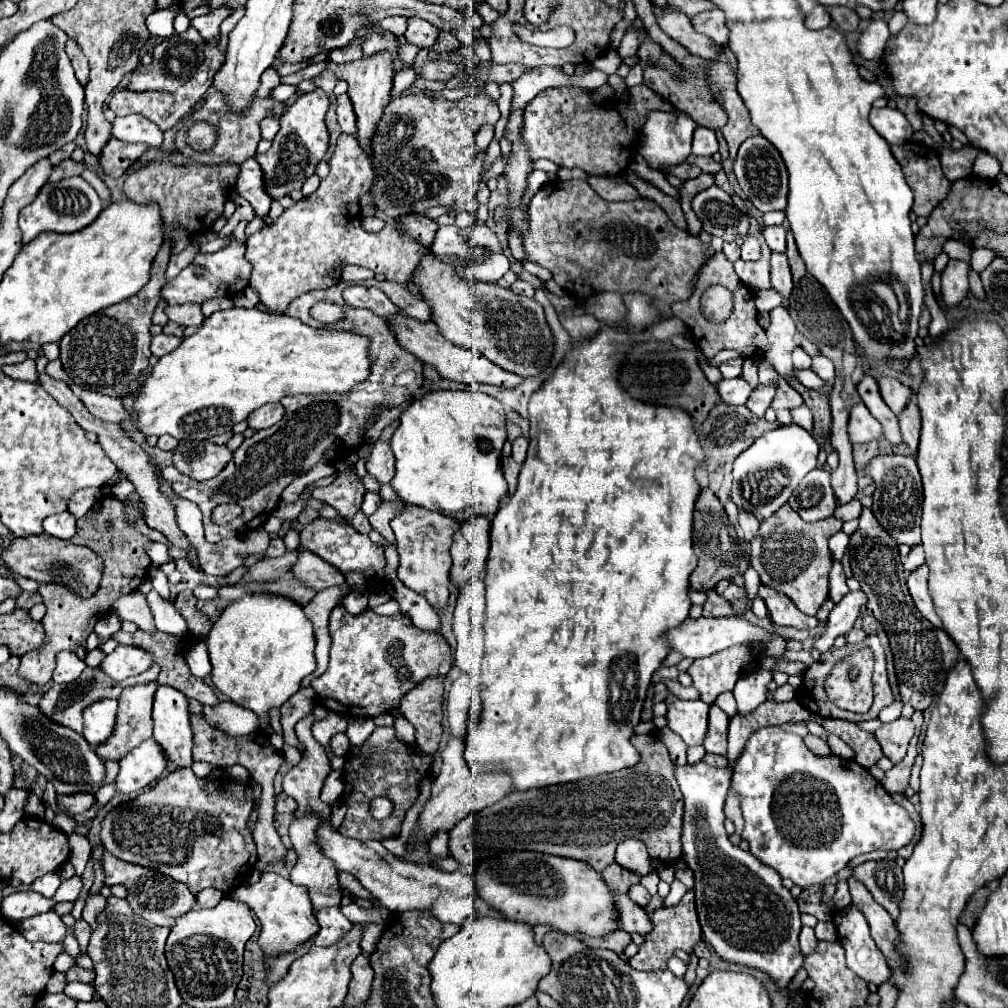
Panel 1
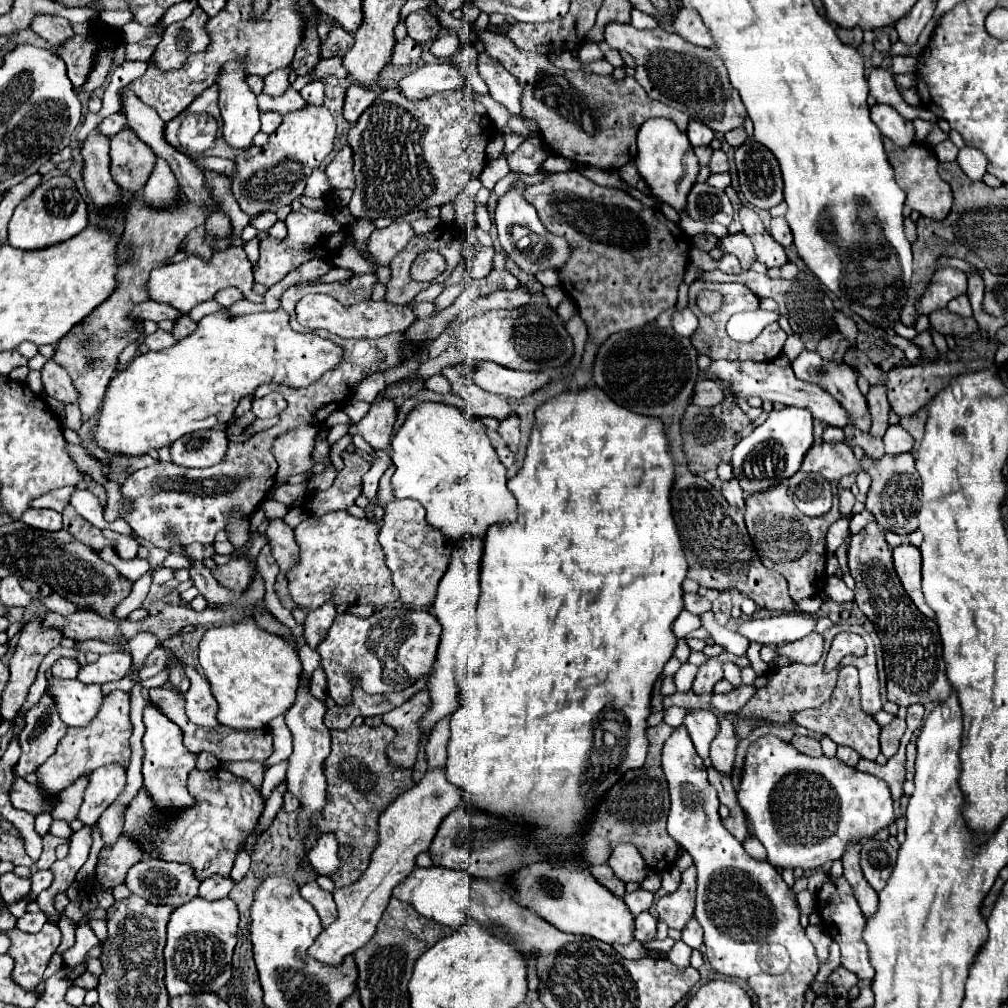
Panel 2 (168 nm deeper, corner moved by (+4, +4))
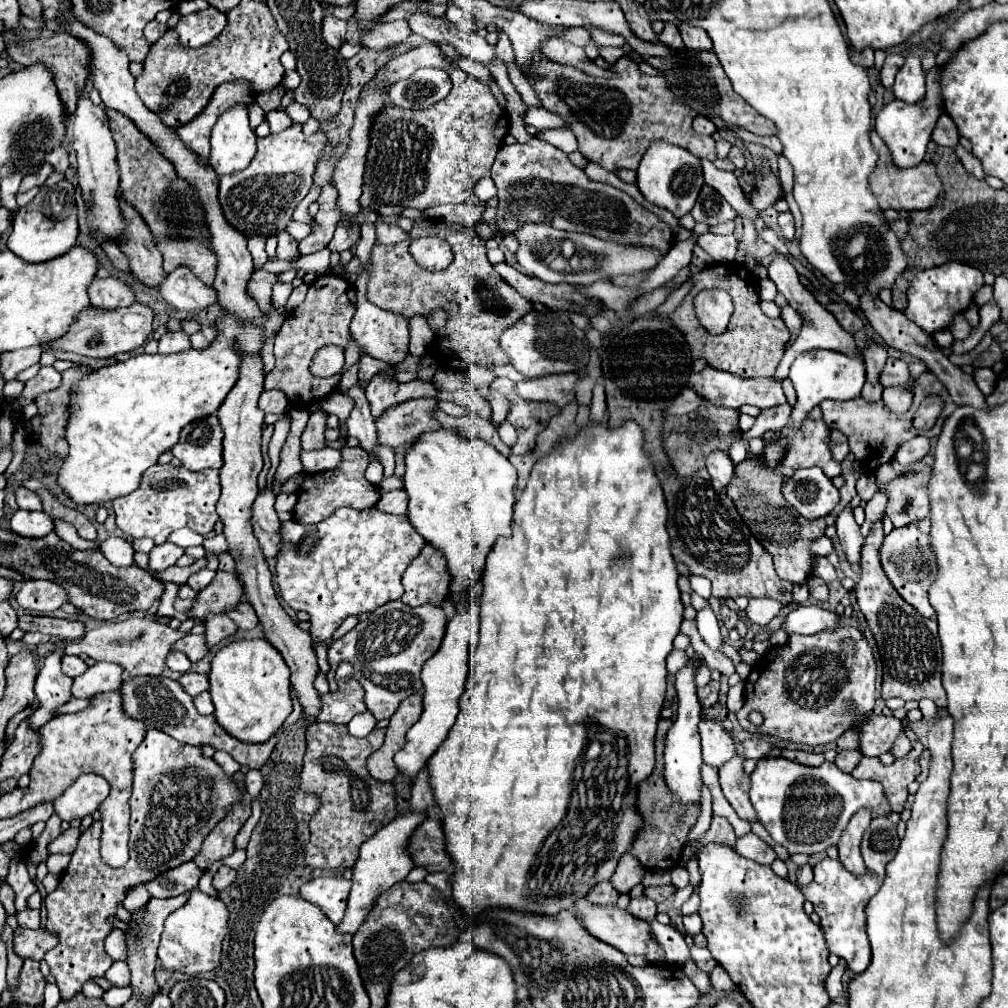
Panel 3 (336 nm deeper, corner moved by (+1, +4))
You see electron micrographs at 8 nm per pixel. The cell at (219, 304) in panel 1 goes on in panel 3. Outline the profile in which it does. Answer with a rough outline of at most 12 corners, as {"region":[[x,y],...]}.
{"region":[[255,271],[249,293],[265,311],[273,309],[271,291],[277,275]]}

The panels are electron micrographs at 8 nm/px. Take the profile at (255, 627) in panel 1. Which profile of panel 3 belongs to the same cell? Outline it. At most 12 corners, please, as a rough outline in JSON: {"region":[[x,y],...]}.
{"region":[[265,639],[211,661],[217,723],[265,743],[293,711],[289,667]]}

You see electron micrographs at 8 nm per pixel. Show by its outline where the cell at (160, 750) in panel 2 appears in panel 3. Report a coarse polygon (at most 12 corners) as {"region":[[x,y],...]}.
{"region":[[147,729],[133,753],[129,861],[83,831],[45,929],[61,999],[103,977],[127,891],[193,861],[241,803],[199,747]]}

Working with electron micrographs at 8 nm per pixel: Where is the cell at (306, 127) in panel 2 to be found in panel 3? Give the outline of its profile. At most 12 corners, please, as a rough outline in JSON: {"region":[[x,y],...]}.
{"region":[[301,125],[257,137],[245,171],[219,181],[245,237],[285,231],[327,137]]}

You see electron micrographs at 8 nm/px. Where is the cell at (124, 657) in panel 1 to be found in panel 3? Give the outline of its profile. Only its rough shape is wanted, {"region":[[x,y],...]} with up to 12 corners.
{"region":[[95,663],[77,675],[71,697],[119,691],[123,669]]}

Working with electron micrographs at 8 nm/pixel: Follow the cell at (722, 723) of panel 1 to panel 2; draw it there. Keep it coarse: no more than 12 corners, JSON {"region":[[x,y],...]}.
{"region":[[720,717],[710,745],[710,761],[724,775],[732,773],[736,745],[732,721]]}

